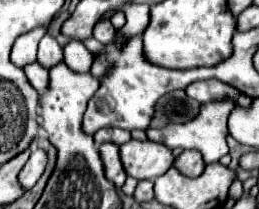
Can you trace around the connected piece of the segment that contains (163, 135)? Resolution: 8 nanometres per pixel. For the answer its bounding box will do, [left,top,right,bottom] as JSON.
[145,100,233,164]

